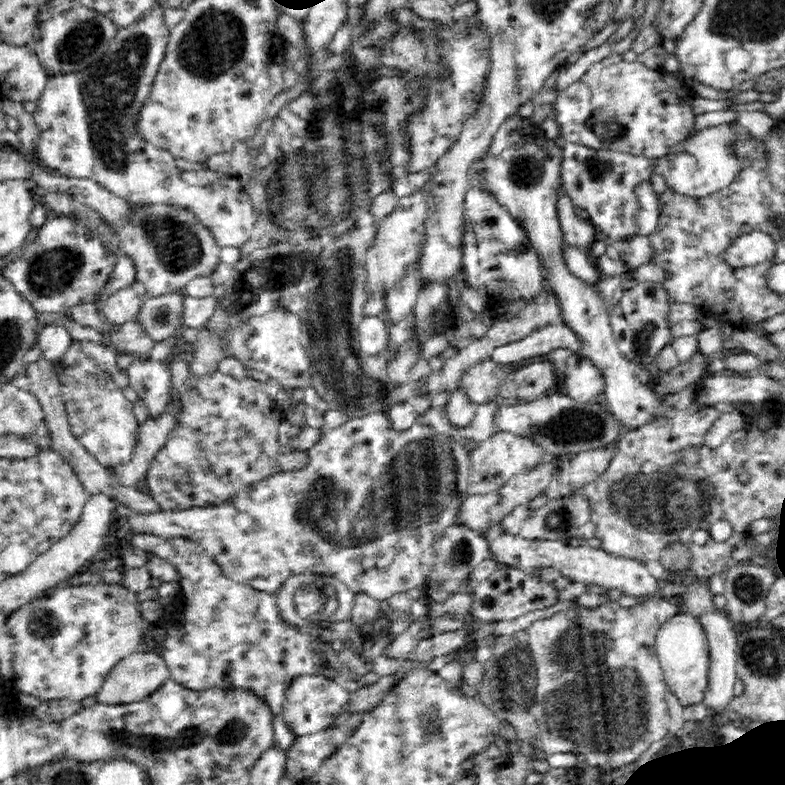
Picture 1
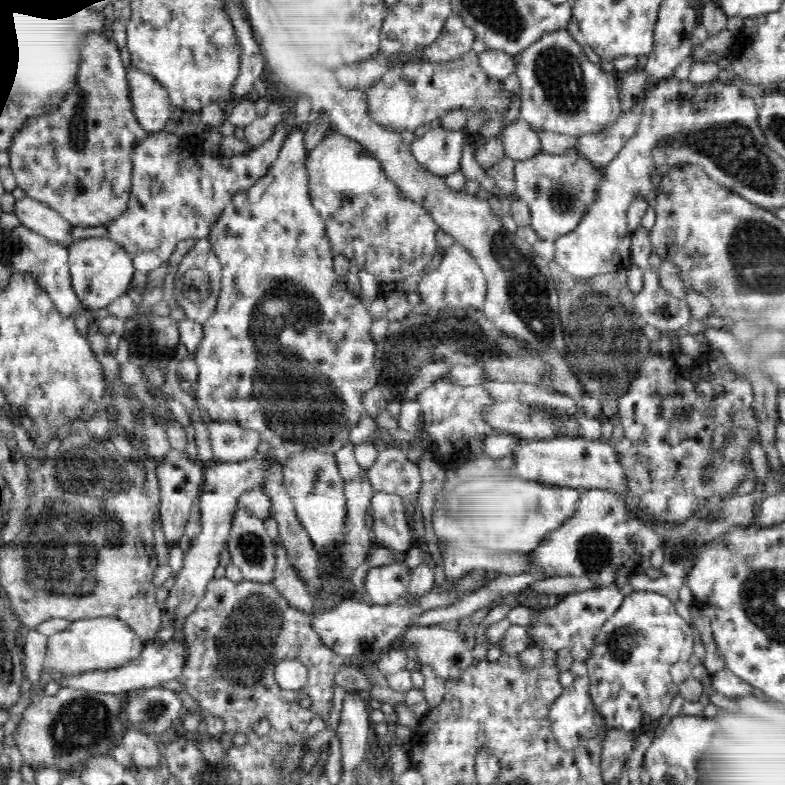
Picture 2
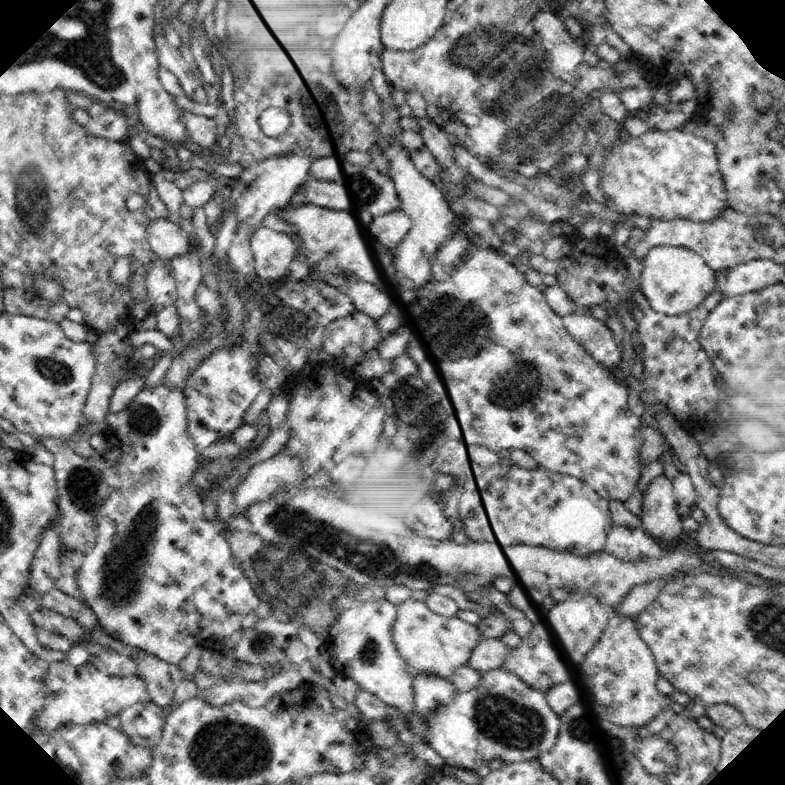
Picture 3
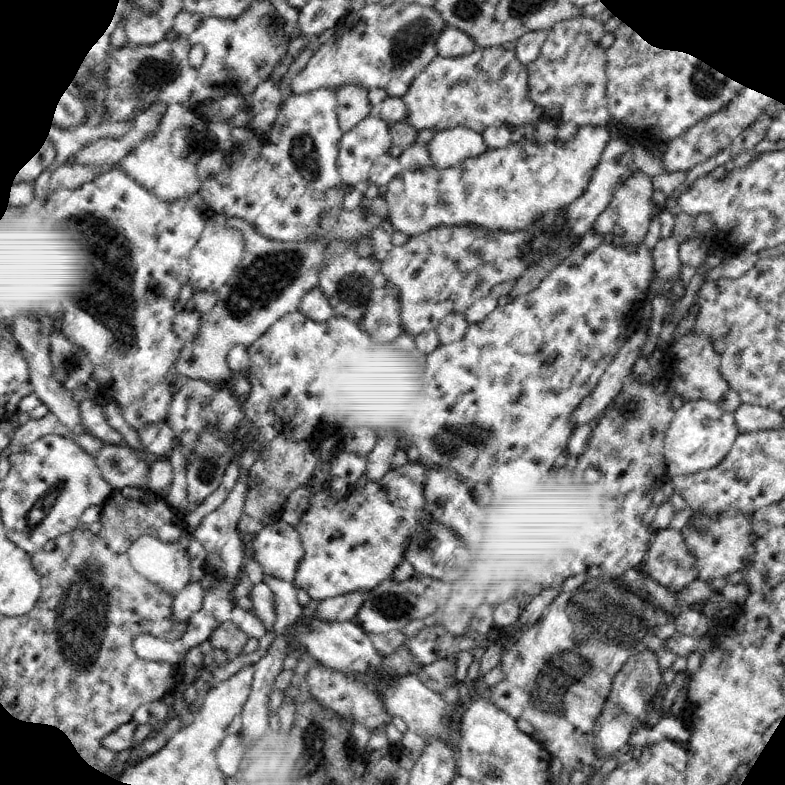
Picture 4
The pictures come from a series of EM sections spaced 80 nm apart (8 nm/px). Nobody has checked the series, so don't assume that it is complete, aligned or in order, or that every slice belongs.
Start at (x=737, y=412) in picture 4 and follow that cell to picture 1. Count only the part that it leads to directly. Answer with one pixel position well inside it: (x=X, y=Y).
(x=267, y=770)

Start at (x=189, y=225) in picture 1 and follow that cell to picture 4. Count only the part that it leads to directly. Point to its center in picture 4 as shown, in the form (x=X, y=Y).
(x=370, y=138)

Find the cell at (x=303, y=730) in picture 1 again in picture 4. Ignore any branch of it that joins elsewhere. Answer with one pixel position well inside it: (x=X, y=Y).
(x=700, y=435)

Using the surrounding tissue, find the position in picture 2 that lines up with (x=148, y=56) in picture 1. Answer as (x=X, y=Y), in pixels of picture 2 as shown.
(x=758, y=195)

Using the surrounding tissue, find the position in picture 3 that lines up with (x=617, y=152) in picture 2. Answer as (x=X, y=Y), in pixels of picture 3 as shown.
(x=414, y=716)

